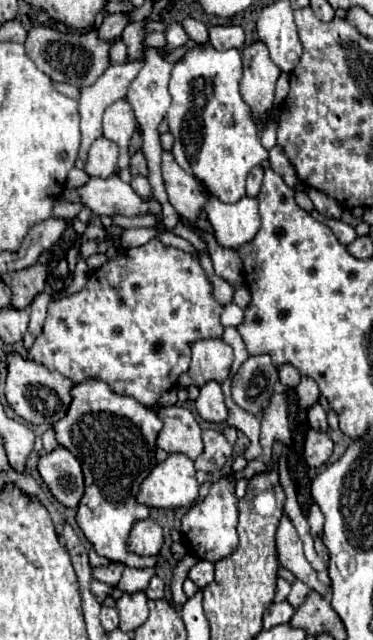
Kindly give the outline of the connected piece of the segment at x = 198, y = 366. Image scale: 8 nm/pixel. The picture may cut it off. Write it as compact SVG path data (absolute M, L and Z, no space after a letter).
M220 338L194 342L194 346L192 346L192 364L190 364L188 374L192 376L192 382L198 388L204 386L210 380L224 382L230 374L232 358L234 358L232 348Z

